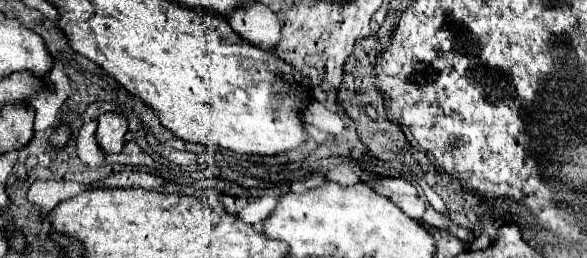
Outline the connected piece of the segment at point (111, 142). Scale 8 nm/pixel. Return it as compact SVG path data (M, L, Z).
M102 114L98 118L96 140L104 152L122 152L124 134L128 132L128 122L120 114Z

